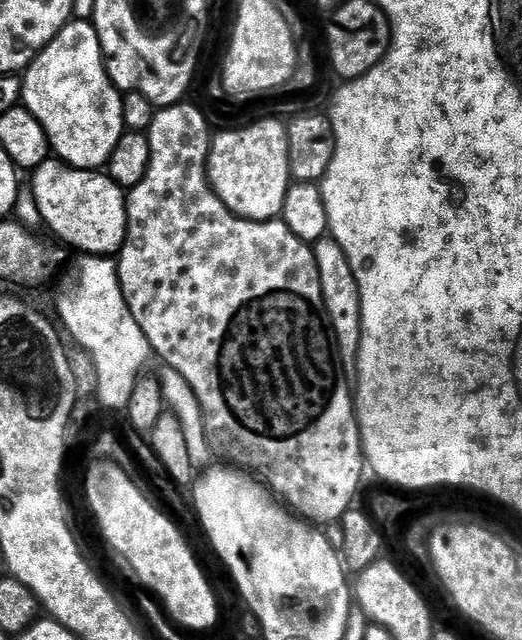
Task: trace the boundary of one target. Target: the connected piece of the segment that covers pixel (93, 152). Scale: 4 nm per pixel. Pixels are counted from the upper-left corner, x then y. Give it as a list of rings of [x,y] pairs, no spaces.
[[[72,21],[66,22],[62,25],[62,27],[60,27],[57,34],[55,34],[50,42],[47,43],[47,46],[44,47],[42,51],[40,51],[38,55],[36,55],[35,58],[31,60],[26,69],[22,72],[21,78],[23,78],[23,81],[22,83],[21,81],[19,83],[19,99],[22,103],[22,106],[24,107],[24,110],[30,112],[30,114],[38,121],[39,126],[42,128],[44,135],[47,138],[48,148],[54,153],[54,156],[59,159],[60,162],[65,163],[67,166],[71,166],[73,168],[81,168],[83,171],[98,170],[99,168],[106,166],[109,155],[114,149],[117,138],[117,133],[116,131],[114,132],[114,129],[115,125],[118,126],[118,123],[121,119],[120,114],[116,112],[116,109],[118,108],[118,105],[121,101],[121,99],[118,99],[118,97],[120,98],[121,95],[118,91],[118,88],[115,87],[115,85],[106,75],[106,70],[102,66],[92,66],[95,59],[98,60],[99,57],[99,39],[96,37],[94,26],[87,21],[84,21],[84,23],[81,21],[75,21],[73,23],[71,22]]]

